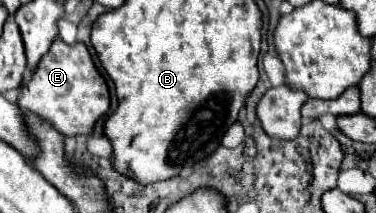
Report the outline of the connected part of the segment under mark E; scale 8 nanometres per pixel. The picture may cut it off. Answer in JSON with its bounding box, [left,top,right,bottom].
[18,39,110,135]

